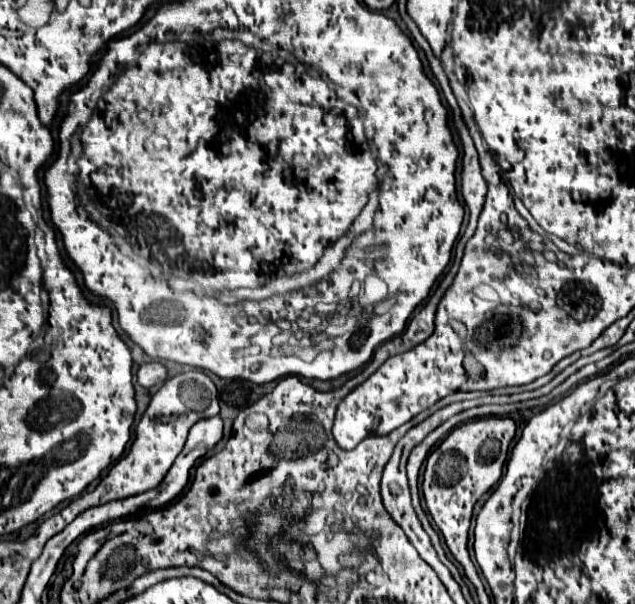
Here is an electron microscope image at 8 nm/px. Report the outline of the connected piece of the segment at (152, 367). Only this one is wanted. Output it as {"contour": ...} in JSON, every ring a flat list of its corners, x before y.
{"contour":[[147,362,137,372,137,382,145,388,157,386,167,380,167,368,161,362]]}

